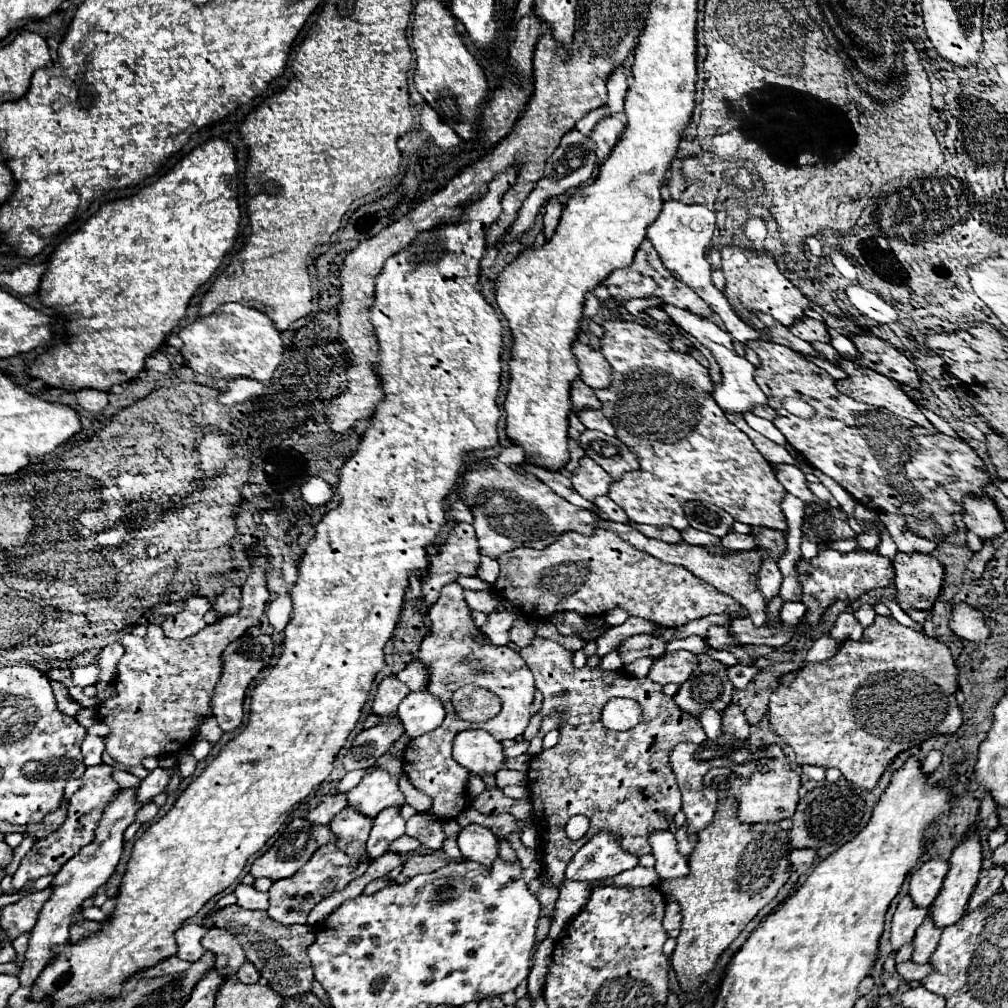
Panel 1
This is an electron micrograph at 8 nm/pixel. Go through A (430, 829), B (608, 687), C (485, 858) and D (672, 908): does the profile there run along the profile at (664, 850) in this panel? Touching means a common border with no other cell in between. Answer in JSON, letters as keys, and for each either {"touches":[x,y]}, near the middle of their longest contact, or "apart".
{"A":"apart","B":{"touches":[651,834]},"C":"apart","D":"apart"}

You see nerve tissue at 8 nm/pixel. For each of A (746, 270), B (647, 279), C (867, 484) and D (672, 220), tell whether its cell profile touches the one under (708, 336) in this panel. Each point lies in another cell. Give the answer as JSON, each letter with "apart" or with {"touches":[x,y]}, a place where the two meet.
{"A":"apart","B":{"touches":[687,311]},"C":{"touches":[759,386]},"D":{"touches":[730,335]}}

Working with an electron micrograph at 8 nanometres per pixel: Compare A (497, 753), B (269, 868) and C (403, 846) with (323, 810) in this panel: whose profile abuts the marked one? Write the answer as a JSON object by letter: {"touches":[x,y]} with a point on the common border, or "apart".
{"A":"apart","B":{"touches":[315,823]},"C":"apart"}

